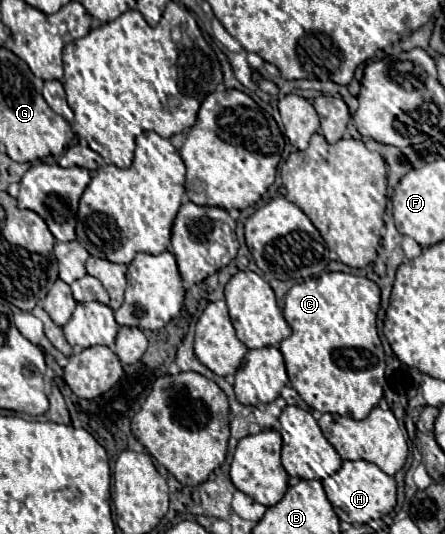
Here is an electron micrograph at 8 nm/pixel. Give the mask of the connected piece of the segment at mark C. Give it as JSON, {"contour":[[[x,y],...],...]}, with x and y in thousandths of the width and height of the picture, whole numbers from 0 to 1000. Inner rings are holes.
{"contour":[[[726,509],[717,521],[663,532],[640,554],[640,599],[658,625],[631,640],[645,704],[685,757],[717,772],[766,775],[793,787],[816,787],[861,745],[865,715],[865,659],[847,622],[847,584],[856,569],[852,536],[816,517],[771,509]]]}

